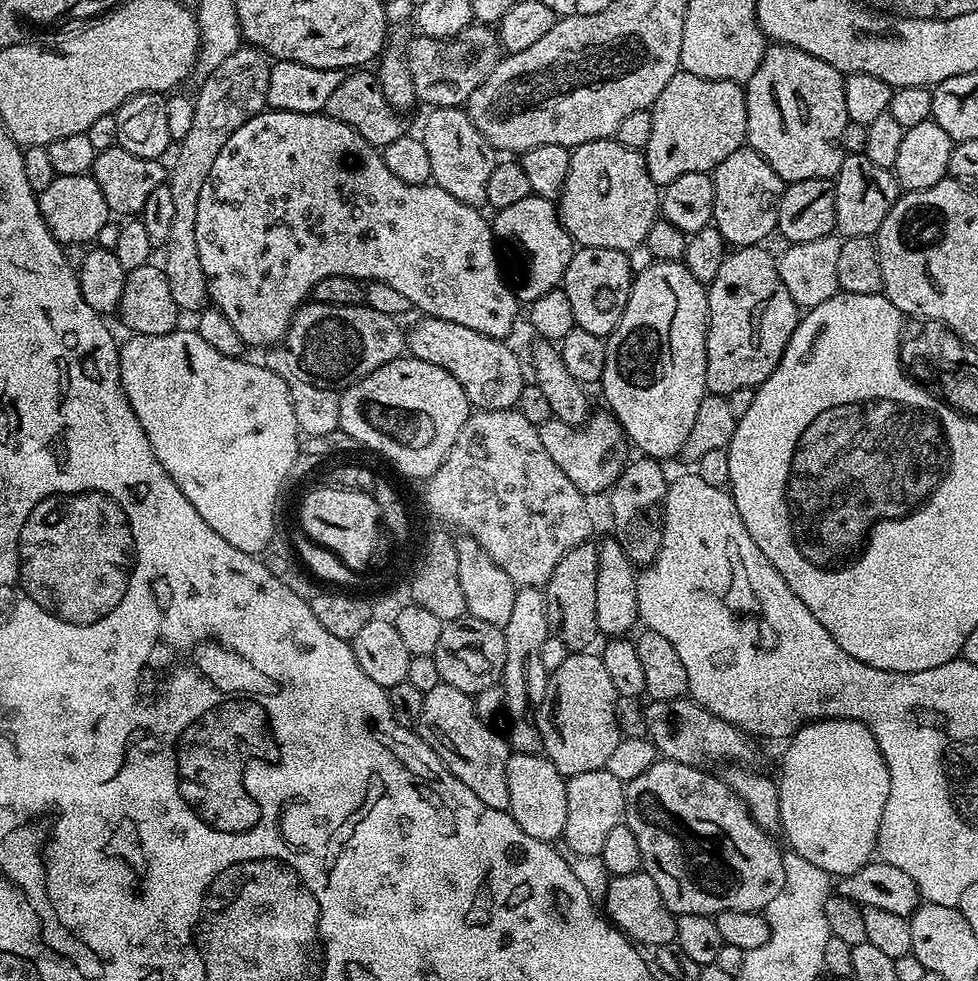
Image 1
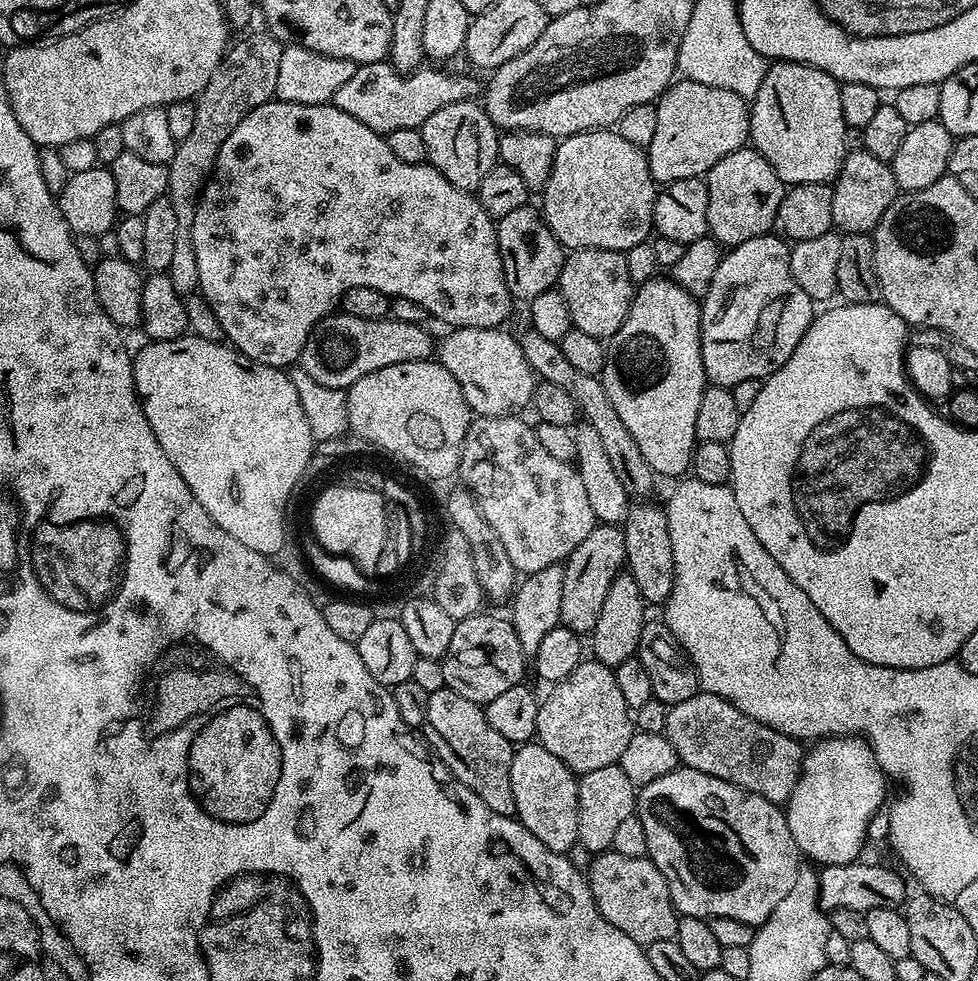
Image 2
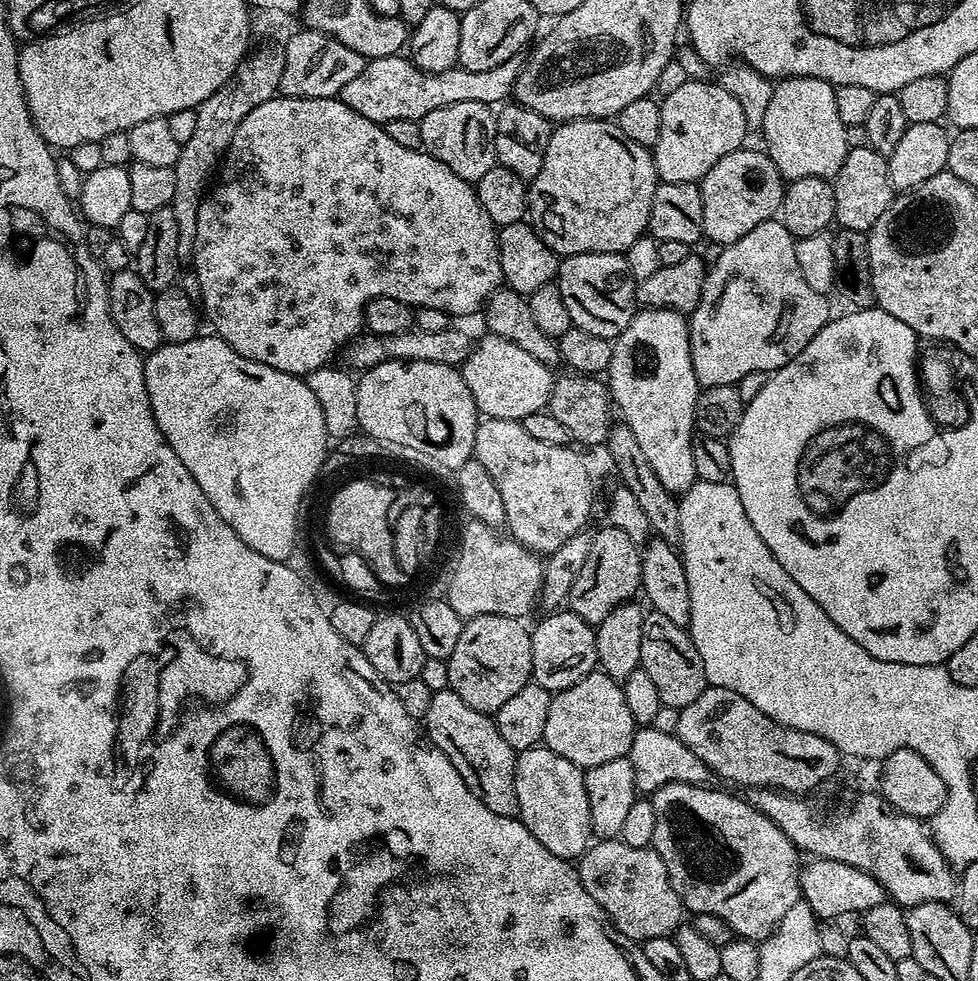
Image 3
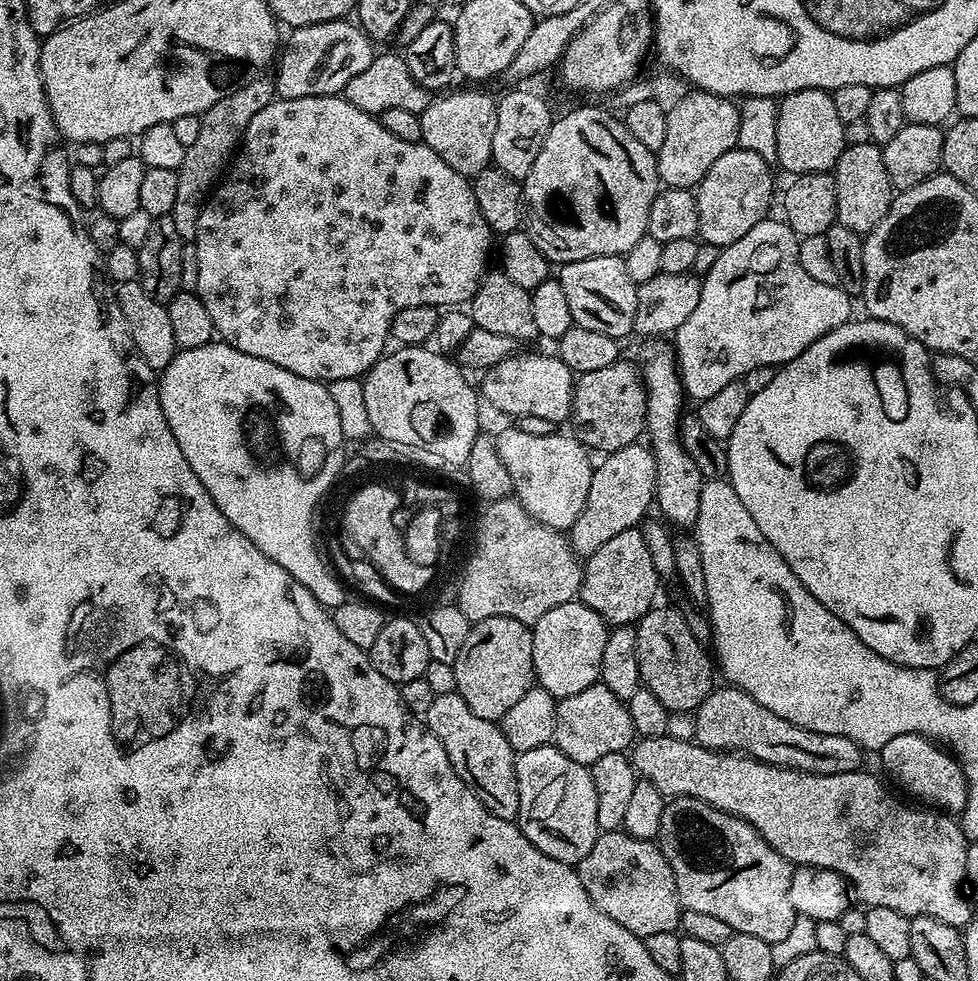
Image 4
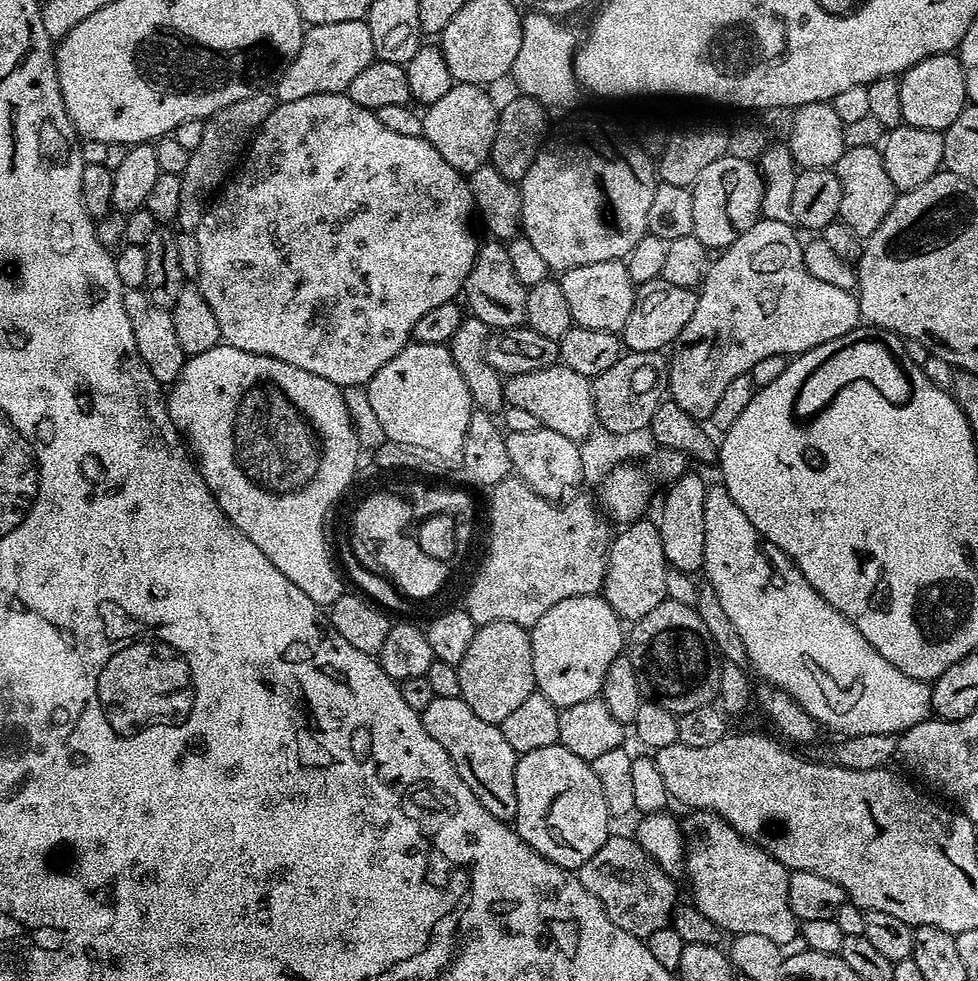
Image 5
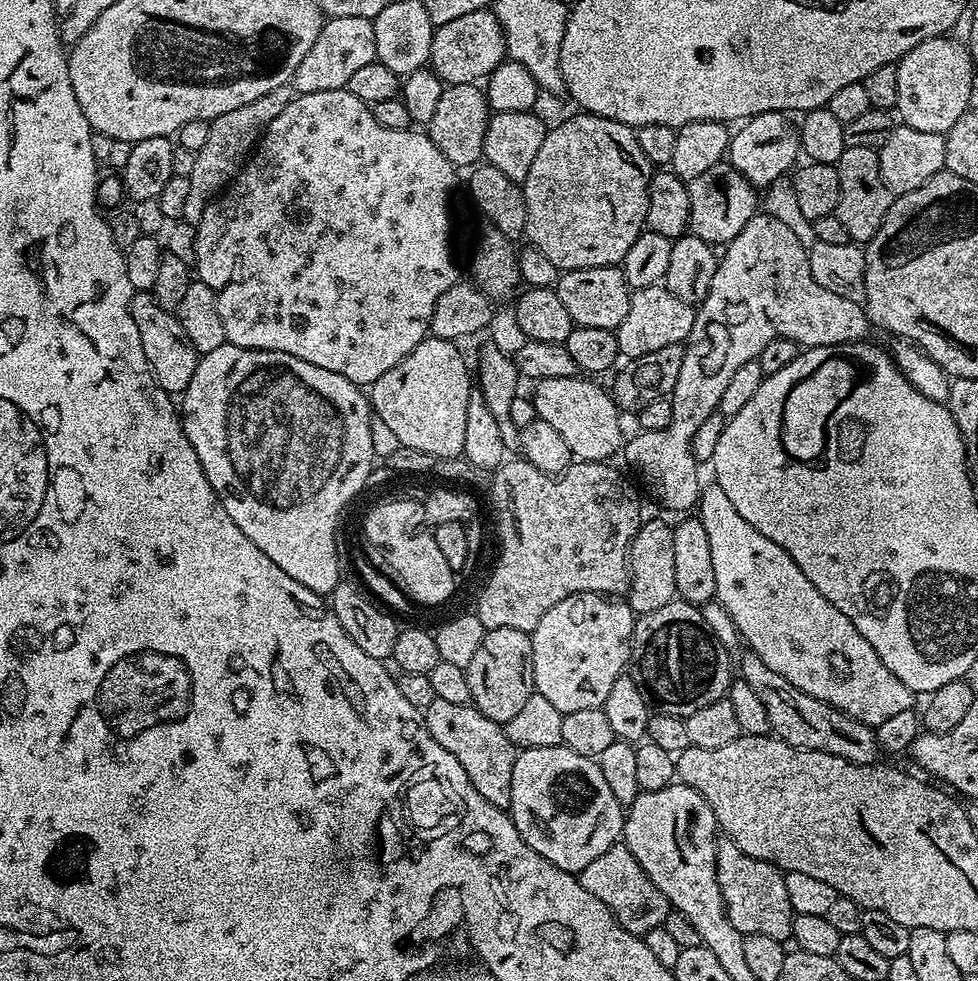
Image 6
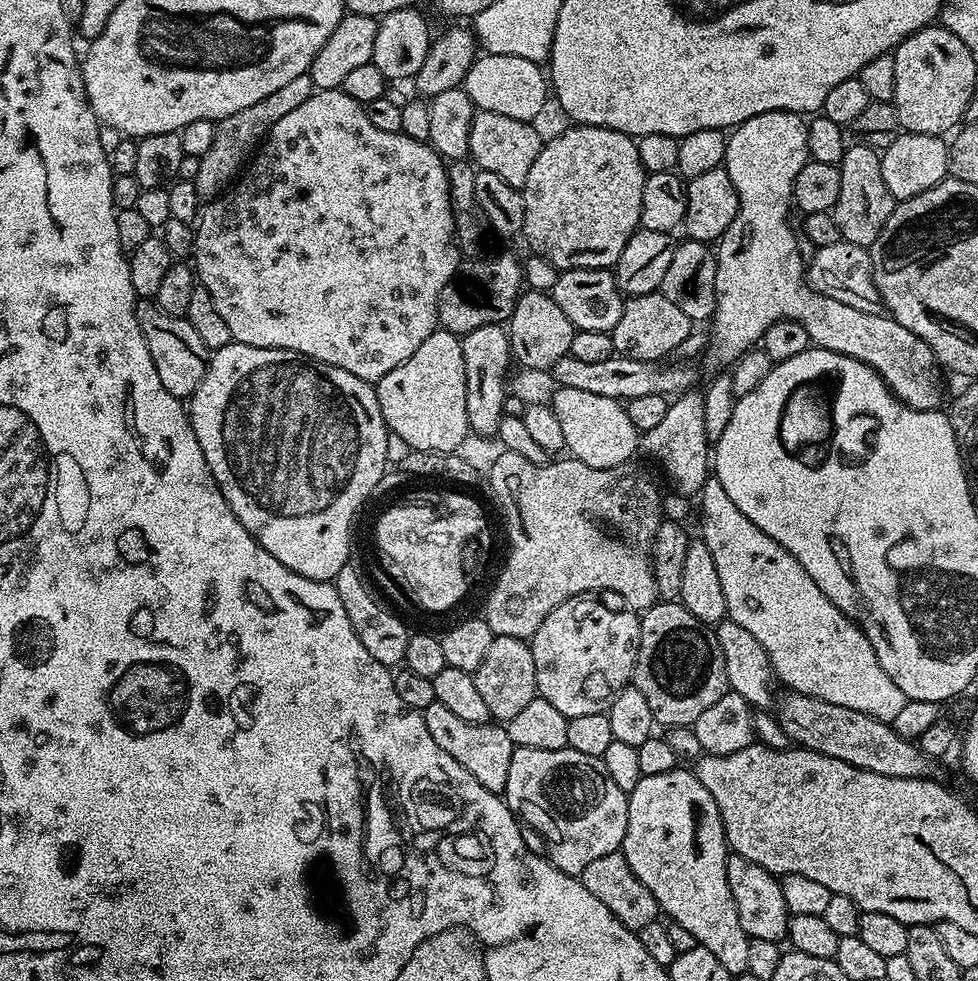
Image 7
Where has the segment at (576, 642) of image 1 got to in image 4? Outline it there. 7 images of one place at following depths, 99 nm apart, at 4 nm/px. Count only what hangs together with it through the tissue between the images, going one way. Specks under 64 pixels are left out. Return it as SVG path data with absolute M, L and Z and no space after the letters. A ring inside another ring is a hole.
M639 527L622 530L622 534L614 534L610 542L598 546L598 550L587 557L583 570L578 599L609 625L635 625L657 603L656 591L662 585L662 579L655 572L654 561Z

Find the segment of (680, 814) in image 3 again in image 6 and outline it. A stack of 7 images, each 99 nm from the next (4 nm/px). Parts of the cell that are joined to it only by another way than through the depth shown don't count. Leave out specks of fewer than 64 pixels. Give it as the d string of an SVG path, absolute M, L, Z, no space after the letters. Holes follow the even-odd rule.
M724 838L716 845L716 877L722 890L724 908L739 932L745 937L766 935L780 941L791 940L794 913L790 898L786 898L786 882L780 869L770 862L750 858L750 854L738 850L733 840Z

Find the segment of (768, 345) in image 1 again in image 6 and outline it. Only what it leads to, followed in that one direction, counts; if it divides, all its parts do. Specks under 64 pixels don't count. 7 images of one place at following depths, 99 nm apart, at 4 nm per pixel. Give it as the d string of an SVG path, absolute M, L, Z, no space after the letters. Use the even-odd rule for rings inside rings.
M757 214L750 218L750 222L746 222L746 226L742 226L742 230L737 234L731 242L723 249L722 255L719 257L716 265L716 273L714 274L714 282L710 282L710 294L706 294L706 298L696 308L696 317L694 318L694 326L690 330L687 341L684 344L684 353L682 354L682 367L678 370L678 382L674 382L674 390L670 393L672 401L672 413L670 414L670 426L666 426L662 430L654 430L653 432L641 431L640 436L636 436L632 441L625 443L622 448L622 457L644 479L646 487L652 491L652 496L664 508L669 508L672 512L684 512L680 514L688 514L688 512L697 507L700 503L700 493L702 491L702 483L700 484L700 476L696 473L696 456L692 453L692 443L696 440L696 435L704 428L704 423L711 418L719 409L722 393L726 390L726 386L730 383L730 378L734 378L734 370L738 370L738 366L742 366L746 362L757 359L762 354L768 342L774 339L790 339L799 346L804 348L817 348L818 346L830 346L831 344L850 344L853 340L864 340L867 337L868 328L870 329L870 321L868 313L863 307L854 302L850 302L850 298L841 298L838 294L826 290L822 286L818 286L818 282L814 282L814 278L810 274L810 262L808 261L808 249L802 246L794 238L793 231L789 227L784 226L778 219L765 214Z

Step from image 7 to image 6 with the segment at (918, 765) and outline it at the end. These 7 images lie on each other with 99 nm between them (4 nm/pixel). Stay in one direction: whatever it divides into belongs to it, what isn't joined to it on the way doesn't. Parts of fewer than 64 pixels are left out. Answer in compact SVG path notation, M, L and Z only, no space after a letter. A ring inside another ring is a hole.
M744 650L740 660L738 656L738 674L748 683L750 691L756 695L764 716L773 733L795 748L818 750L826 754L834 754L838 758L846 758L855 764L875 764L878 760L876 733L873 725L864 724L861 720L850 718L839 712L834 706L798 690L794 682L786 682L782 674L770 670L762 658L751 650Z

